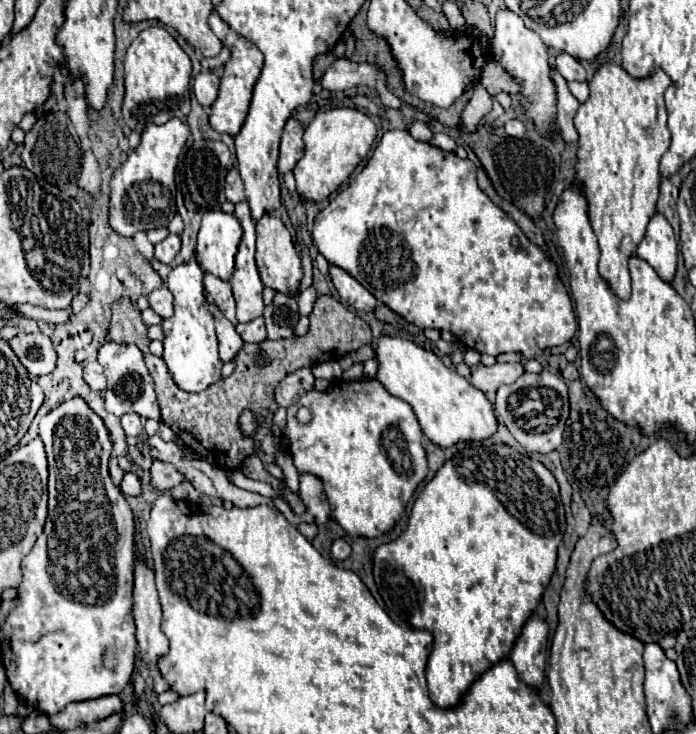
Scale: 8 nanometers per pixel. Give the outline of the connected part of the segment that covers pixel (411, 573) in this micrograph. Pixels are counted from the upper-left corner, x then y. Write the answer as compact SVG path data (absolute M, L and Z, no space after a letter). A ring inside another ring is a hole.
M470 444L466 448L462 448L460 452L456 452L450 460L444 462L444 466L436 472L436 476L426 484L426 488L418 494L412 512L408 516L408 526L406 530L392 542L382 544L376 552L374 552L374 564L372 564L372 572L374 572L374 580L378 586L378 592L386 604L386 608L390 612L394 612L396 616L400 616L404 622L408 622L414 628L422 628L422 630L430 630L434 634L434 650L428 658L426 664L426 680L428 680L428 690L430 690L430 698L436 706L440 708L450 708L456 706L462 698L462 694L470 688L470 684L484 674L492 664L504 660L510 656L510 650L524 626L524 622L532 616L532 612L536 610L542 592L550 580L550 576L554 574L554 566L556 566L556 550L558 544L562 542L564 536L564 528L566 528L566 516L564 516L564 504L560 498L560 490L558 490L558 482L554 478L554 474L538 460L516 452L512 446L508 444L492 444L492 446L484 446L484 444Z

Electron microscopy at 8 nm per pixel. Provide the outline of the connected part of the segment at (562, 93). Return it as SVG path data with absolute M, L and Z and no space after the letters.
M554 72L554 82L556 82L556 90L558 90L558 112L556 112L556 130L560 134L560 138L564 142L576 142L578 134L576 128L572 124L576 112L578 112L578 100L570 94L566 80Z

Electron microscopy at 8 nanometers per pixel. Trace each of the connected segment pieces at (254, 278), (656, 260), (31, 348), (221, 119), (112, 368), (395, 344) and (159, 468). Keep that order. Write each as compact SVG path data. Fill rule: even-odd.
M246 202L236 204L236 218L244 228L242 242L236 254L236 268L230 280L234 298L236 298L236 318L238 322L252 322L254 318L262 316L264 302L262 302L262 280L254 260L254 220L250 216L250 208Z
M662 214L652 216L646 236L636 250L636 256L640 256L640 260L646 260L664 282L674 280L678 262L678 244L672 226Z
M22 332L10 340L10 346L32 376L46 376L56 368L58 354L52 340L42 332Z
M214 12L210 14L210 28L222 40L222 44L230 50L230 58L224 64L224 74L222 74L218 98L210 106L212 108L210 126L216 132L220 132L220 134L236 136L240 132L242 124L244 124L246 114L248 114L248 106L250 106L250 98L252 98L252 88L254 88L254 84L256 84L256 80L260 76L260 70L262 70L262 52L254 44L250 44L248 40L244 40L236 32L232 32Z
M106 342L98 352L98 362L104 366L104 372L108 378L108 388L106 388L106 410L108 412L116 416L122 416L126 412L136 412L144 418L154 418L160 422L160 410L156 404L152 376L144 364L142 352L134 344Z
M380 336L376 342L376 380L396 398L408 402L418 416L422 432L446 448L460 440L486 440L496 432L498 420L486 396L466 378L448 368L434 352L400 336Z
M156 460L152 464L150 474L152 474L152 484L158 490L172 490L174 486L184 482L184 476L180 476L180 470L174 464L168 464L162 460Z

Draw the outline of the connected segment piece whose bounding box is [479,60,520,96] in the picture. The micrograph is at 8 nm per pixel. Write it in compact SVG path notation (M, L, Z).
M492 60L486 68L484 74L479 79L479 83L492 94L496 96L498 92L508 92L510 96L520 96L520 86L512 82L512 78L504 72L504 68L496 60Z

